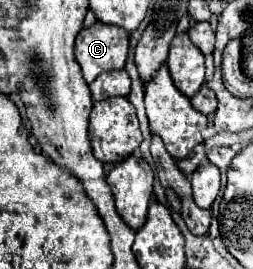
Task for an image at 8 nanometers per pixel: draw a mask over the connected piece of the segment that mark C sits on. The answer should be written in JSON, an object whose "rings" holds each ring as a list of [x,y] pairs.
{"rings":[[[96,22],[76,36],[76,60],[90,84],[108,70],[122,70],[128,54],[128,32],[120,26]]]}

